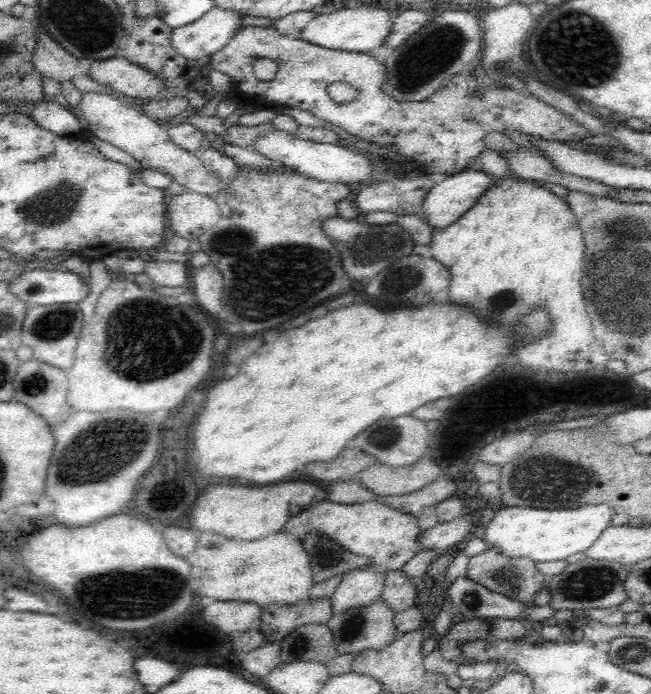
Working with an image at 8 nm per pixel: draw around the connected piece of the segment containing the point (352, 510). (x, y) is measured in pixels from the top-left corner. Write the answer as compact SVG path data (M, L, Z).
M328 500L319 502L288 520L279 532L287 532L300 541L308 532L323 534L326 538L340 543L340 546L352 554L369 558L372 563L379 564L387 571L402 568L405 562L418 553L417 538L422 532L419 528L419 517L402 513L377 500L360 503L344 505Z

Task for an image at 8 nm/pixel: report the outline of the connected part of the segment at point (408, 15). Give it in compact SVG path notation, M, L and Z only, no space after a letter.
M408 9L405 12L403 11L402 14L398 14L394 18L394 26L390 29L383 45L386 48L395 49L405 40L408 40L410 36L424 28L432 18L434 18L433 14L421 12L421 10Z

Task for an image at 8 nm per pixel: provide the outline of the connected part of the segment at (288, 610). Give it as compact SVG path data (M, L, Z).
M331 598L307 599L296 604L268 604L260 615L265 643L279 642L304 624L326 623L332 617Z

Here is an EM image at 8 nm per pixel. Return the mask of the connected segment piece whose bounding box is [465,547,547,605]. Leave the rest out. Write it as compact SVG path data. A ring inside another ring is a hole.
M488 548L477 556L469 558L469 565L465 572L465 577L478 582L504 596L508 596L514 600L520 600L526 605L534 605L534 597L544 587L547 576L540 573L536 569L536 562L522 556L504 556L497 548Z

